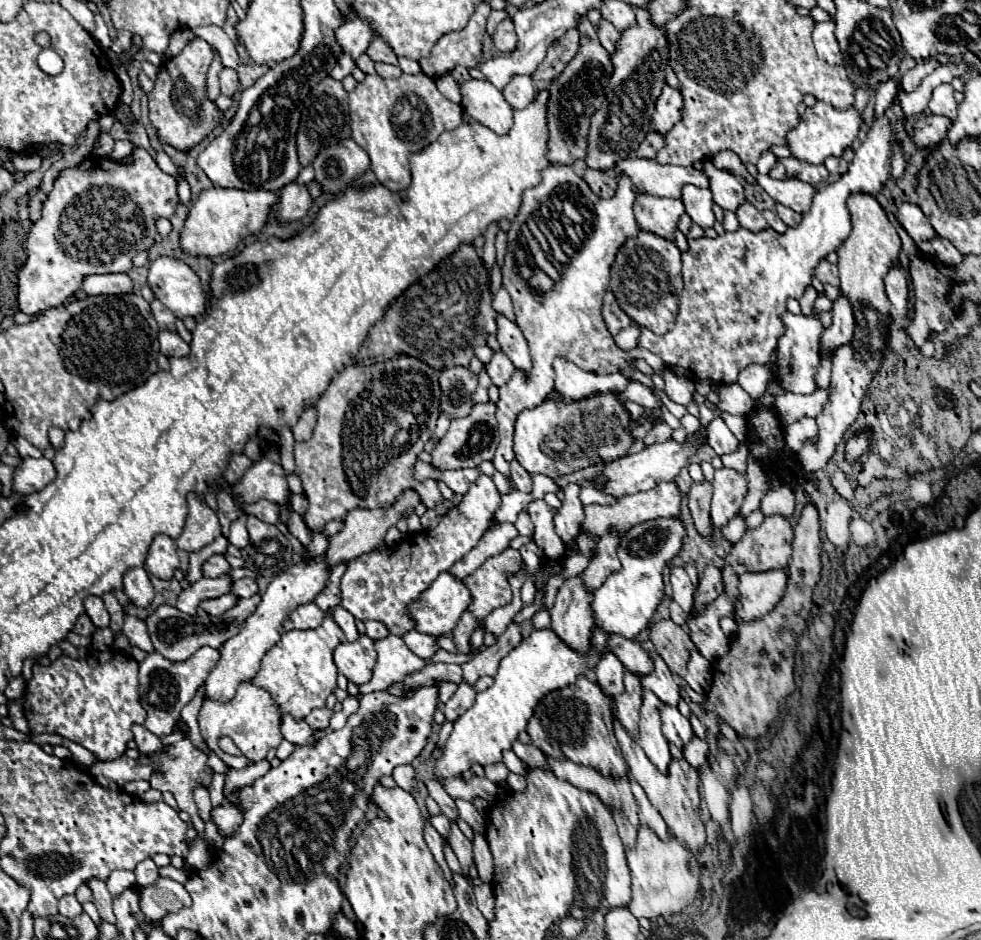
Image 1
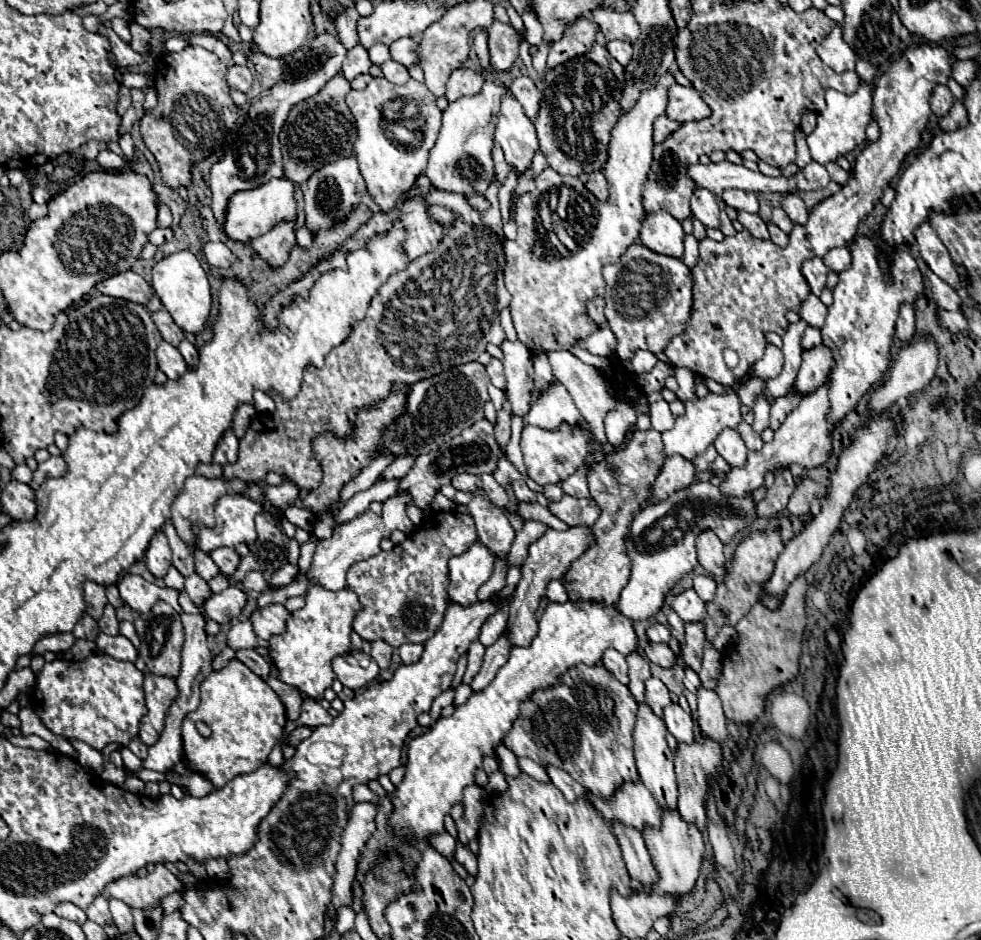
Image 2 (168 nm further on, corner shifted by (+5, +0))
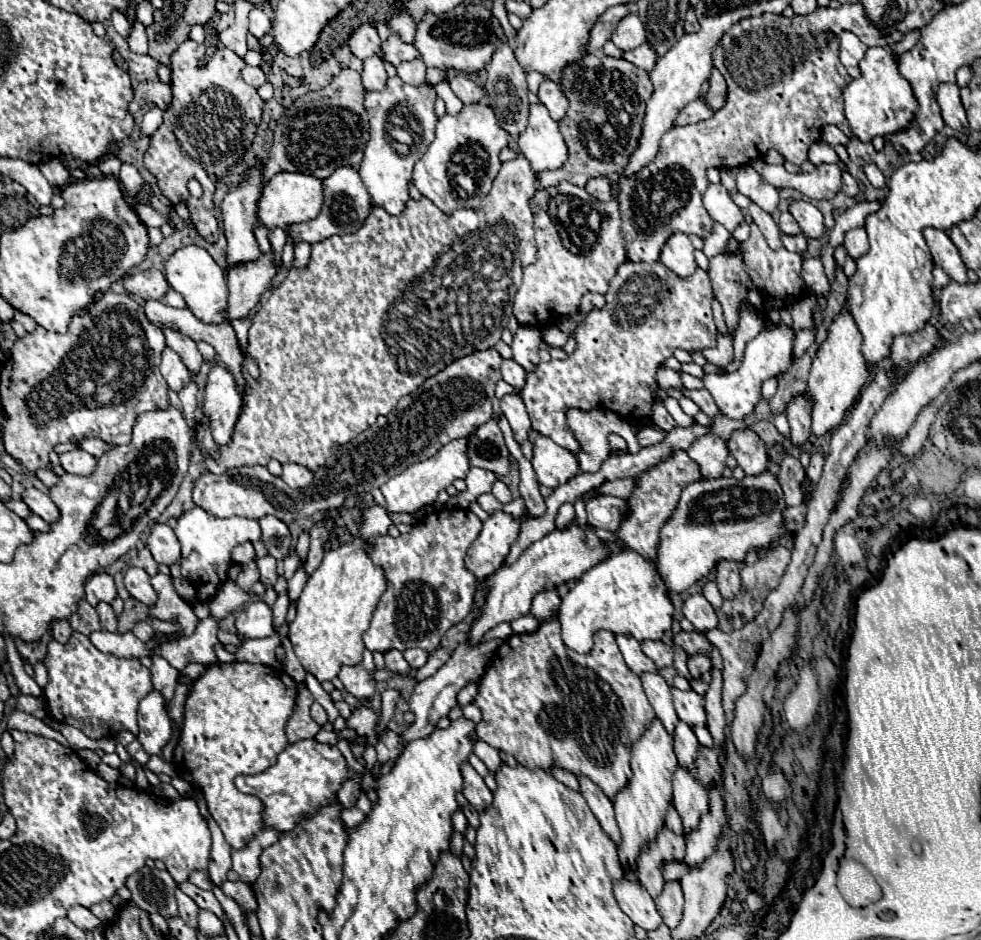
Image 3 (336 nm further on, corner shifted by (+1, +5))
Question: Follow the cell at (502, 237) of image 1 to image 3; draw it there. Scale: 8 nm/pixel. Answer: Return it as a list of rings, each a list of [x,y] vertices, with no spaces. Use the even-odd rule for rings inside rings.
[[[586,53],[580,61],[568,63],[562,69],[558,85],[568,99],[566,117],[558,121],[560,133],[564,135],[564,141],[568,145],[568,161],[553,171],[538,172],[538,186],[542,189],[556,187],[556,183],[564,179],[578,187],[584,187],[592,177],[608,177],[618,173],[618,169],[626,165],[638,141],[642,127],[642,109],[646,97],[650,97],[652,93],[648,73],[638,69],[636,65],[630,65],[630,61],[622,57]]]

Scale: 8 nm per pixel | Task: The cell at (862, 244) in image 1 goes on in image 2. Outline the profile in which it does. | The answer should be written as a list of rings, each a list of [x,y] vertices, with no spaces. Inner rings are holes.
[[[860,236],[852,244],[852,266],[840,272],[840,282],[834,288],[834,304],[828,308],[826,324],[822,326],[822,344],[834,354],[834,370],[830,372],[830,410],[826,420],[838,424],[852,412],[858,400],[882,380],[890,364],[890,348],[894,340],[894,322],[898,310],[906,302],[924,296],[924,274],[918,262],[904,248],[888,254],[890,284],[882,280],[878,266],[878,242],[872,236]]]

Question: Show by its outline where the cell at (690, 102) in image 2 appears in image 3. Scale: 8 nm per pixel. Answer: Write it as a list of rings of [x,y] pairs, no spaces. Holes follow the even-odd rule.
[[[718,69],[712,71],[710,75],[710,89],[706,93],[702,93],[702,101],[710,107],[710,109],[720,109],[724,105],[726,99],[726,81],[722,81],[722,75],[718,73]]]

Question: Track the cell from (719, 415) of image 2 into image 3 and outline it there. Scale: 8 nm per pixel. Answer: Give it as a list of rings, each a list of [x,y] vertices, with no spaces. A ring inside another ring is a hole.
[[[776,325],[770,331],[762,331],[758,333],[752,341],[746,343],[746,355],[742,359],[742,365],[728,375],[704,375],[704,387],[710,391],[710,395],[716,401],[718,411],[728,417],[728,419],[746,419],[754,407],[760,401],[760,387],[762,381],[770,379],[770,377],[778,377],[782,371],[786,371],[790,367],[790,359],[792,359],[792,341],[794,341],[796,333],[790,327],[784,325]]]

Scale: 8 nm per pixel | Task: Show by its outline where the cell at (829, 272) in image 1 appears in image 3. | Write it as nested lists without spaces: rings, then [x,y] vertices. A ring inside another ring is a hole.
[[[810,257],[804,261],[802,265],[802,279],[806,283],[806,287],[820,297],[828,297],[830,295],[830,283],[828,277],[824,273],[822,261],[818,257]]]

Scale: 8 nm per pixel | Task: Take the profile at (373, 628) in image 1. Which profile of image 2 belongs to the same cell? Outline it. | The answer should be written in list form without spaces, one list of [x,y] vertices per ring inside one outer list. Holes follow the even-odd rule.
[[[382,640],[372,642],[372,652],[370,654],[376,660],[376,664],[380,666],[380,670],[386,670],[390,666],[390,662],[392,662],[392,648]]]

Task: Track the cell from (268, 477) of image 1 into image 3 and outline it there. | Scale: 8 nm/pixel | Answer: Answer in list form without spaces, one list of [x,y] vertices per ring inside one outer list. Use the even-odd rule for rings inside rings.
[[[194,507],[182,513],[182,517],[178,517],[174,533],[178,537],[182,551],[180,559],[174,565],[170,565],[170,577],[180,597],[186,599],[188,603],[194,603],[194,601],[208,601],[218,591],[218,587],[224,583],[228,575],[228,567],[232,565],[230,549],[234,545],[248,541],[250,537],[260,537],[260,525],[256,519],[248,517],[216,519],[210,517],[204,509]]]

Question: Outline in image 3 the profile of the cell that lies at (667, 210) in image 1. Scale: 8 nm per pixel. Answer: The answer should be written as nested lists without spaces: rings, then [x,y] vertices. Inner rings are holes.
[[[674,231],[666,243],[662,245],[660,251],[660,261],[672,269],[674,273],[678,273],[680,277],[686,277],[690,273],[694,273],[696,269],[696,261],[694,261],[694,245],[690,243],[688,235],[682,231]]]

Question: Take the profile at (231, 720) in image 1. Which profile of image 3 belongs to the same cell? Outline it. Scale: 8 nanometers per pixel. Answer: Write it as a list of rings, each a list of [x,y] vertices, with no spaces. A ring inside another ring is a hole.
[[[212,663],[206,667],[206,673],[194,683],[190,697],[186,699],[184,725],[174,749],[174,769],[178,777],[200,787],[206,799],[206,805],[212,817],[218,821],[226,841],[232,849],[242,849],[260,829],[262,829],[262,801],[258,797],[248,797],[234,787],[236,775],[254,775],[262,769],[274,765],[278,753],[288,745],[284,727],[292,715],[296,701],[296,683],[282,669],[274,669],[268,665],[252,665],[252,663]]]

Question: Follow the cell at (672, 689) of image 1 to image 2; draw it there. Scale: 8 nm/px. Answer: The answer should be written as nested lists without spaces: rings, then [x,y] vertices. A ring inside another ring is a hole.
[[[658,678],[646,680],[644,702],[654,710],[654,714],[658,714],[658,718],[662,718],[664,706],[670,704],[670,692],[668,692],[668,688],[662,684],[662,680],[658,680]]]

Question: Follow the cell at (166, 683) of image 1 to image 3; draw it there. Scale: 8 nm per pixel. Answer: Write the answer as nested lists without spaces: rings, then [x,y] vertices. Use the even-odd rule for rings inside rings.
[[[152,691],[140,701],[138,725],[140,725],[138,741],[142,743],[142,747],[150,755],[160,755],[162,745],[166,745],[172,733],[172,723],[166,711],[166,701],[160,691]]]

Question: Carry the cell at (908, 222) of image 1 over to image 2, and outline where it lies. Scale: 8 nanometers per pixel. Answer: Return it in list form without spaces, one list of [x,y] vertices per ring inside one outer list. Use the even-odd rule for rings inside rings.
[[[928,222],[920,224],[914,232],[916,242],[918,242],[918,250],[920,256],[924,258],[924,262],[928,264],[928,268],[942,278],[950,288],[954,288],[956,292],[962,290],[962,280],[956,272],[956,266],[946,250],[946,246],[942,244],[942,240],[938,238],[938,234],[932,230],[932,226]]]

